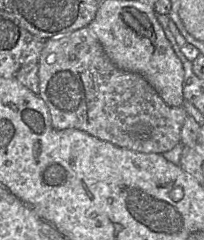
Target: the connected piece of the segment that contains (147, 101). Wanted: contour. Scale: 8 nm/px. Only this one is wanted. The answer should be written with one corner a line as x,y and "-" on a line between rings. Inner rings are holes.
87,27
46,41
37,66
38,96
47,105
54,129
79,130
145,153
162,154
180,143
187,116
183,106
168,106
143,76
116,67

